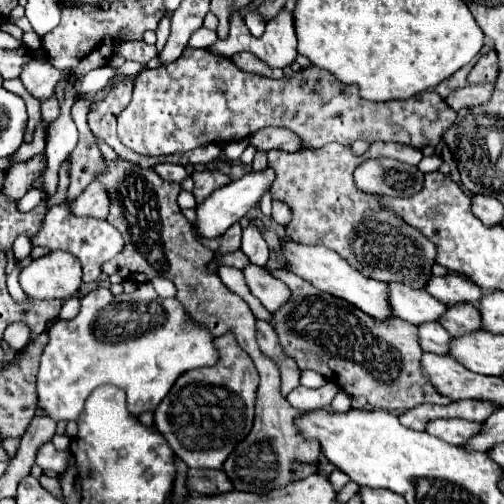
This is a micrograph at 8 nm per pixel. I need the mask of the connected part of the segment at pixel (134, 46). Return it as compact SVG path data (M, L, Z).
M126 42L126 44L120 44L118 54L122 54L126 60L134 60L134 62L138 62L142 66L146 66L154 56L158 56L156 46L150 46L146 42Z

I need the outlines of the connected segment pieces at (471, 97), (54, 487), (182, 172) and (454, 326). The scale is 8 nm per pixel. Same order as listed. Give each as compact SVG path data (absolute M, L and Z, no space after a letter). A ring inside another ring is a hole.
M478 84L478 86L466 86L450 96L446 96L446 104L454 110L460 110L462 106L474 106L474 104L484 104L490 98L490 92L494 90L494 84Z
M40 476L38 478L38 482L52 494L52 496L58 496L58 498L62 498L62 490L60 490L60 482L58 482L58 478L48 478L48 476Z
M156 164L154 170L156 170L164 180L174 180L174 182L178 182L178 184L188 176L188 172L186 172L186 168L184 168L182 164Z
M460 304L454 308L446 310L446 316L442 316L440 324L454 336L464 336L470 332L476 332L482 328L482 316L478 312L478 308L474 308L472 304Z

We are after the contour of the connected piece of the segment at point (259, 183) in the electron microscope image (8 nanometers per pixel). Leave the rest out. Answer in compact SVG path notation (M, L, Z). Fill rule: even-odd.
M268 168L268 170L264 170L264 172L250 172L250 174L246 174L244 178L236 180L236 182L230 182L230 184L224 186L224 188L214 190L204 202L200 202L200 204L196 206L194 232L196 232L200 238L206 238L206 240L214 240L214 238L224 236L224 232L226 232L232 224L240 222L240 220L248 214L248 210L254 208L254 206L260 202L264 190L268 190L268 188L272 186L272 180L274 180L274 170Z

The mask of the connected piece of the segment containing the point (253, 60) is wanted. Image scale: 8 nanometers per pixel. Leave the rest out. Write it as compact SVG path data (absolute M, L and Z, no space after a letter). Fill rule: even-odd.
M240 52L232 58L232 62L242 68L244 72L250 72L250 74L258 74L258 76L266 76L266 78L274 78L274 80L280 80L284 78L284 72L282 70L272 70L272 68L266 68L266 64L262 64L254 54L250 52Z

